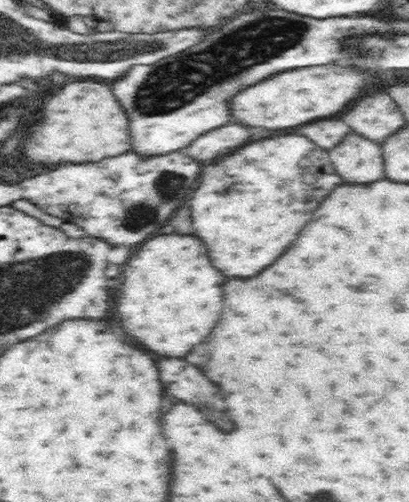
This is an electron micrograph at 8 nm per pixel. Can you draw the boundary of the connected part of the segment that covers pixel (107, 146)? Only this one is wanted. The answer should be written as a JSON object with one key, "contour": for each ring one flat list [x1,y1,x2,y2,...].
{"contour":[[100,81,93,83,64,83,57,95,45,99,45,117,39,124,39,129,34,131,35,135,23,140,25,157,31,157,35,163,45,161,45,163,65,162,83,163,94,160,105,159,121,155,126,151,133,150,133,138,129,114,116,97,111,84,104,84]]}

